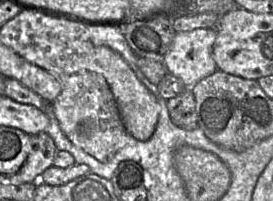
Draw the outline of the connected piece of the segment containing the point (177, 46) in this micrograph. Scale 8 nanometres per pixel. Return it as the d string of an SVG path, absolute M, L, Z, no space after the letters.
M215 27L177 33L163 61L168 72L181 79L187 87L192 87L203 78L213 74L217 71L212 53L216 36Z

